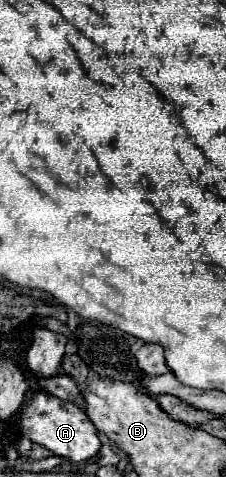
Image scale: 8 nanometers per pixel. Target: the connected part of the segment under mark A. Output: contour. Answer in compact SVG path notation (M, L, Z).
M45 391L35 393L21 407L21 435L31 443L37 443L59 457L67 457L69 461L85 461L93 457L101 449L101 441L97 439L97 429L89 421L87 413L69 401L61 401L59 397L47 394Z

